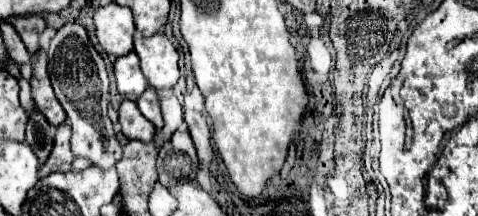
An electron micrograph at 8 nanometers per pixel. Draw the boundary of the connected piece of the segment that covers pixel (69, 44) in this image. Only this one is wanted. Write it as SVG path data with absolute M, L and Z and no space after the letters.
M64 24L48 48L48 72L58 102L62 104L72 126L74 156L90 158L92 164L110 168L122 156L122 146L116 140L116 130L108 118L108 76L102 56L88 38L84 24Z

